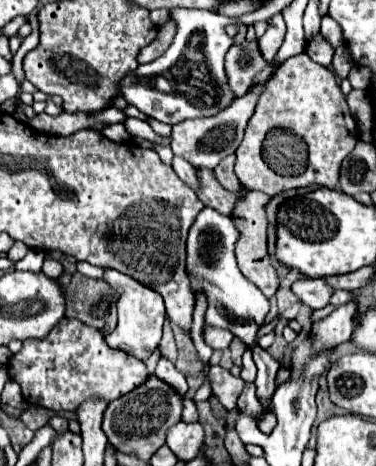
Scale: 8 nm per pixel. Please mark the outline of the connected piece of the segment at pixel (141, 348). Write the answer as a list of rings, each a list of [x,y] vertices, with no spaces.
[[[104,268],[104,282],[118,294],[118,302],[116,302],[118,326],[112,334],[106,336],[106,342],[116,350],[122,350],[130,356],[146,360],[158,348],[160,338],[162,338],[162,324],[166,320],[162,296],[156,294],[154,290],[146,288],[144,284],[136,282],[134,278],[130,278],[118,270],[112,270],[112,268]]]

